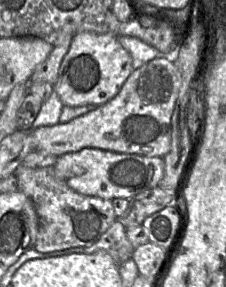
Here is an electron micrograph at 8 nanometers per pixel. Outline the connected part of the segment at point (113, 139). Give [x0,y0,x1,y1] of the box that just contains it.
[31,57,181,157]

